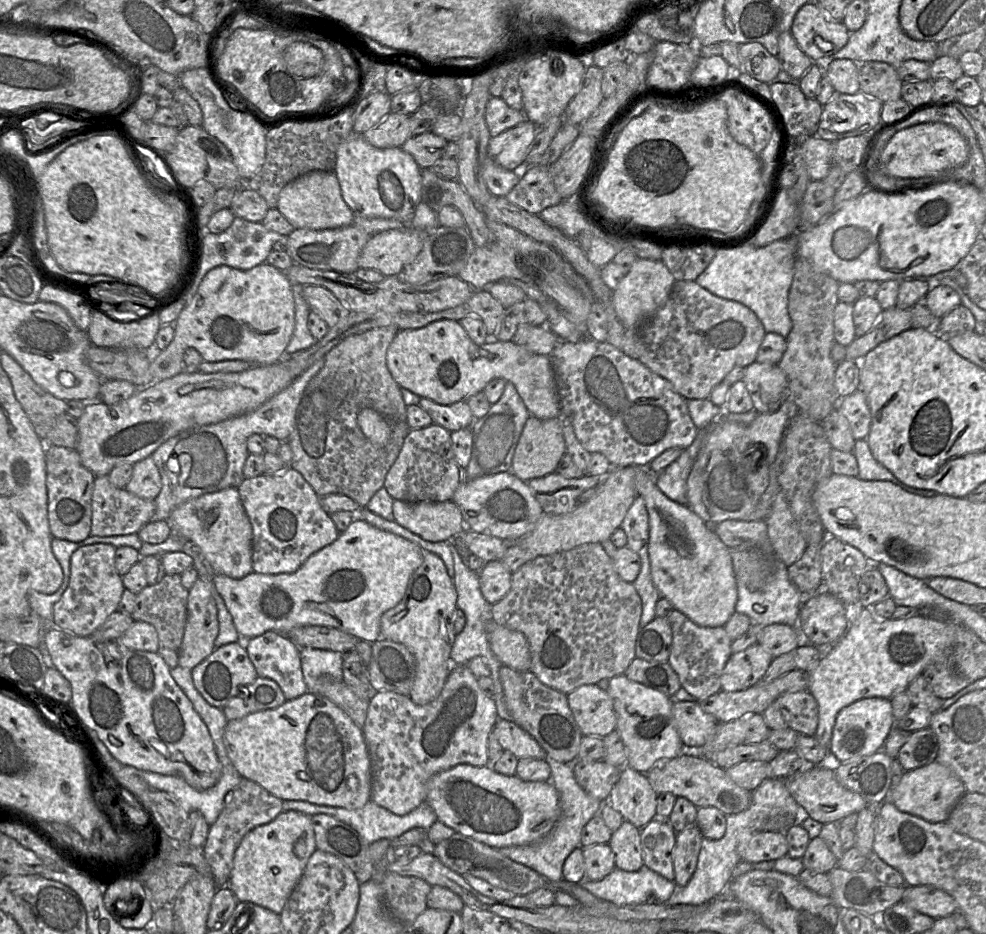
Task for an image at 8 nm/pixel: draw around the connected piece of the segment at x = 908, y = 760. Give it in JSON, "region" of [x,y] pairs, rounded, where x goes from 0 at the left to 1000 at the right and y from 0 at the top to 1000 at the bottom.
{"region":[[[943,779],[927,783],[911,807],[911,815],[918,825],[941,819],[951,809],[951,790]]]}

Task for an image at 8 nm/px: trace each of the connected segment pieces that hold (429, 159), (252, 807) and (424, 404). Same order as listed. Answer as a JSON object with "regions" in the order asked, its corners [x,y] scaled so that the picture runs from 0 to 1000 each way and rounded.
{"regions":[[[[434,140],[416,147],[407,156],[407,160],[416,165],[427,181],[432,181],[439,178],[448,168],[453,152],[438,140]]],[[[246,833],[227,854],[227,864],[221,877],[212,887],[205,908],[220,951],[230,948],[236,928],[238,911],[246,896],[257,887],[275,880],[286,867],[286,857],[273,849],[260,837]]],[[[427,425],[424,434],[436,444],[440,454],[446,455],[456,463],[477,457],[481,451],[480,443],[471,428],[457,434],[447,434]]]]}

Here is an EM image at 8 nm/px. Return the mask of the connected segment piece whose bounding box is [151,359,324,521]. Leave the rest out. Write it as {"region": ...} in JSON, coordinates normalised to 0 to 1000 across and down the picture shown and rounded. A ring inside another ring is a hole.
{"region":[[[329,384],[308,397],[288,418],[276,424],[258,440],[225,452],[197,458],[172,469],[153,487],[164,513],[164,521],[156,534],[158,546],[154,558],[170,557],[173,548],[185,539],[206,529],[241,521],[248,513],[246,500],[253,484],[251,470],[256,465],[276,467],[289,473],[298,456],[300,440],[308,418],[328,393]]]}

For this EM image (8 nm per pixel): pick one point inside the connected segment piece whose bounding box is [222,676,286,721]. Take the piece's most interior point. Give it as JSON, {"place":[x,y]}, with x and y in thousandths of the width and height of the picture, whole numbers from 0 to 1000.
{"place":[266,743]}

